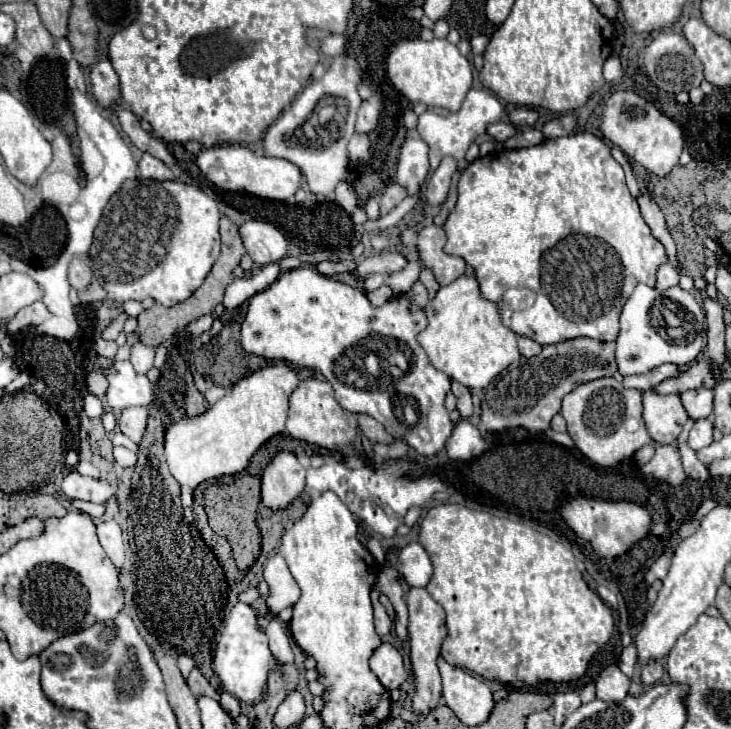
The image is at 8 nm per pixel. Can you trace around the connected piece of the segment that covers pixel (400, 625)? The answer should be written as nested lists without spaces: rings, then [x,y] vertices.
[[[383,566],[379,570],[379,576],[377,576],[377,586],[383,594],[389,596],[393,608],[395,608],[395,632],[401,640],[409,640],[409,630],[407,630],[407,624],[409,624],[409,618],[407,618],[407,604],[403,600],[403,588],[401,588],[401,576],[395,568],[391,566]]]

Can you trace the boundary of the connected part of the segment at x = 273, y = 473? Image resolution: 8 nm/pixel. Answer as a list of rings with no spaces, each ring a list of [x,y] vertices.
[[[281,452],[263,472],[263,506],[273,512],[285,510],[305,490],[305,468],[289,452]]]

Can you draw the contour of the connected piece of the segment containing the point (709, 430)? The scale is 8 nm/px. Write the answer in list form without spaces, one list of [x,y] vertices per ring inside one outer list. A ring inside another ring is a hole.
[[[703,418],[697,420],[689,432],[689,446],[693,450],[699,450],[703,446],[709,446],[709,442],[713,442],[713,422],[711,418]]]

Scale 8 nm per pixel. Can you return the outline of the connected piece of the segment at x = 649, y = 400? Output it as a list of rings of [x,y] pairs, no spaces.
[[[647,390],[643,394],[643,420],[655,442],[673,444],[689,416],[677,394],[657,394],[657,390]]]

